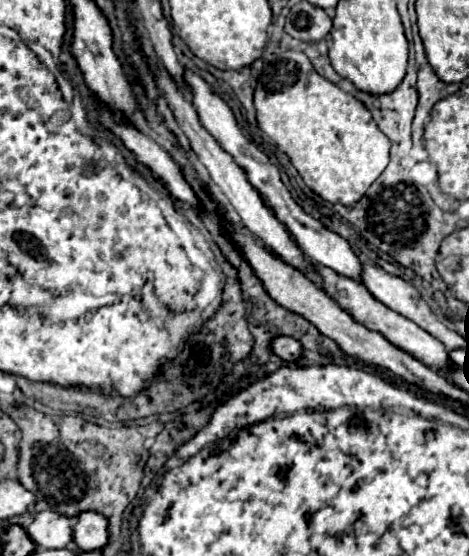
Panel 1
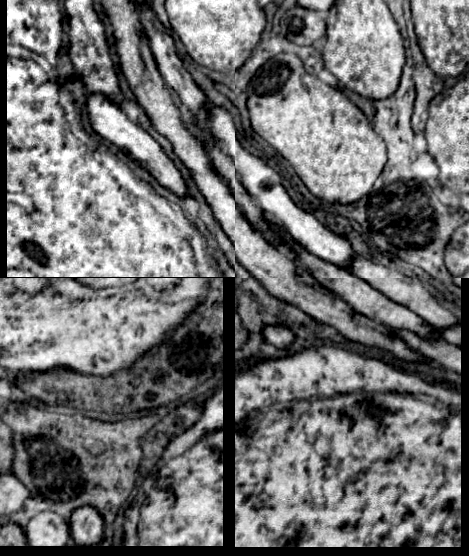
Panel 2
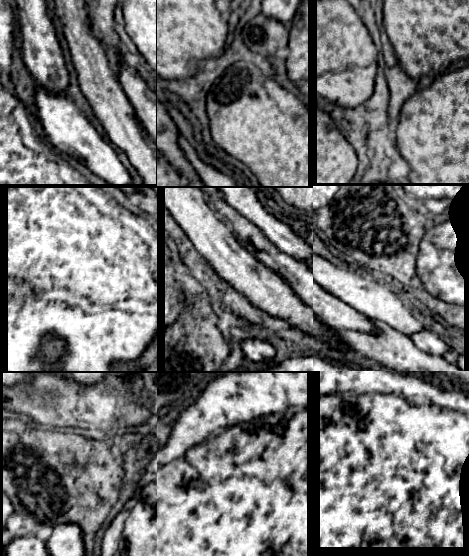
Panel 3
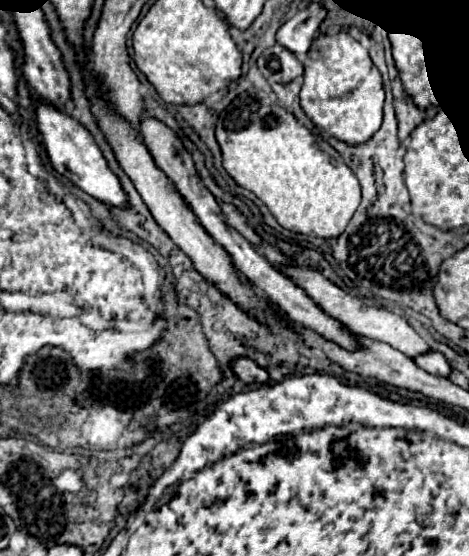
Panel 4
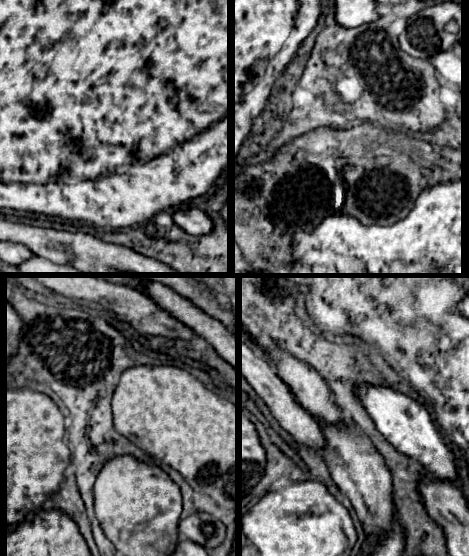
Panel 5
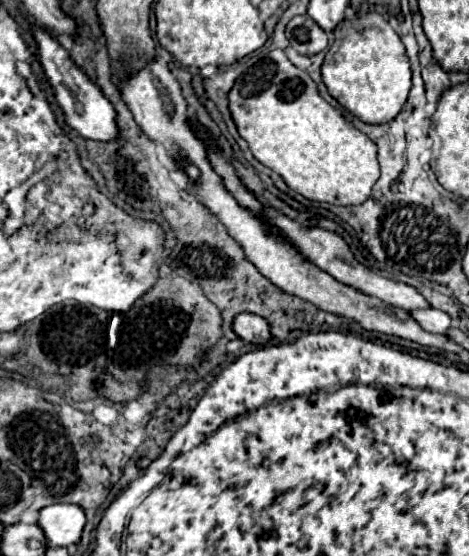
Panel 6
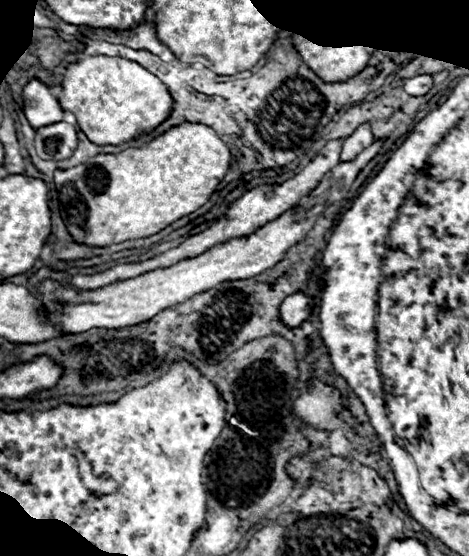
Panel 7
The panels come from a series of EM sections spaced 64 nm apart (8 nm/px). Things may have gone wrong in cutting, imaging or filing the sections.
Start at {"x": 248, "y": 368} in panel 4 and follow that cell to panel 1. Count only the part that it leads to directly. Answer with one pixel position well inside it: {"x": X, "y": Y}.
{"x": 287, "y": 349}

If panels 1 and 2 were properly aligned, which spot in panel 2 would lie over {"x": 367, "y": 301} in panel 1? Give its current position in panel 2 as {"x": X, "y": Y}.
{"x": 364, "y": 291}

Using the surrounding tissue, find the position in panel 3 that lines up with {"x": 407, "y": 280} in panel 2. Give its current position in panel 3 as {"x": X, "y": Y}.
{"x": 381, "y": 294}

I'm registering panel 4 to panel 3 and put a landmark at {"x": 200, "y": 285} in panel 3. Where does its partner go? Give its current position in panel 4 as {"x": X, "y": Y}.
{"x": 200, "y": 310}

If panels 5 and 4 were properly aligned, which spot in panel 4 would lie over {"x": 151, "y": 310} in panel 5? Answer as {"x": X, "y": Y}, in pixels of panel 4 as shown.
{"x": 306, "y": 291}

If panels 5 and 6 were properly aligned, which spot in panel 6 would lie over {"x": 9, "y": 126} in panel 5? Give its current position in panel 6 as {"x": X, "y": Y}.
{"x": 431, "y": 451}

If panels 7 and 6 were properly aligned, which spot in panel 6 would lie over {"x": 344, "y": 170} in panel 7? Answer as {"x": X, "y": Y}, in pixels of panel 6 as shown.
{"x": 390, "y": 315}

